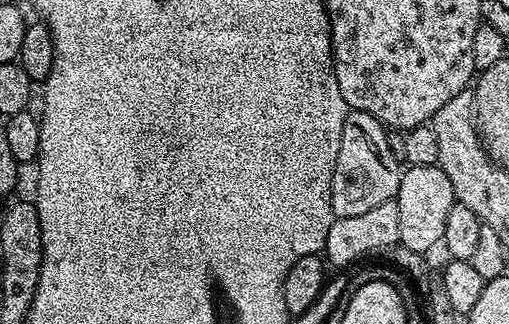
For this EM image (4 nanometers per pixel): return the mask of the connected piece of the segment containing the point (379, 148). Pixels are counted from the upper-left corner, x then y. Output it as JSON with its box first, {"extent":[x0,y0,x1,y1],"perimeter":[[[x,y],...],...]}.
{"extent":[332,110,402,218],"perimeter":[[[349,110],[342,125],[342,145],[338,145],[338,161],[332,182],[332,214],[335,218],[359,217],[360,214],[395,199],[400,188],[402,163],[390,151],[388,131],[370,113]]]}

